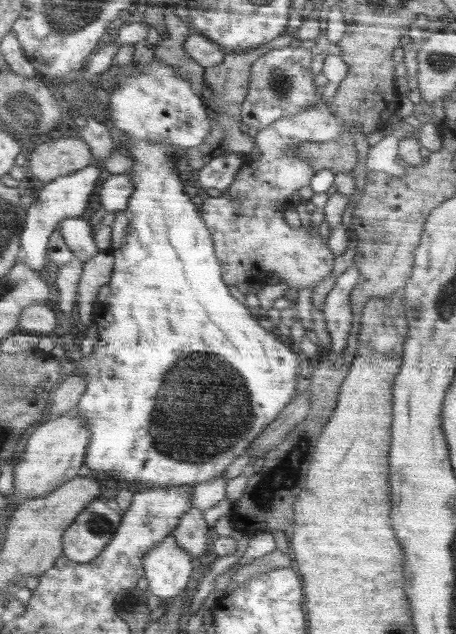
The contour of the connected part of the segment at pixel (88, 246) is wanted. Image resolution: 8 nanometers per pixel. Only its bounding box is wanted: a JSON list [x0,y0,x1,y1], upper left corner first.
[61,217,103,264]

